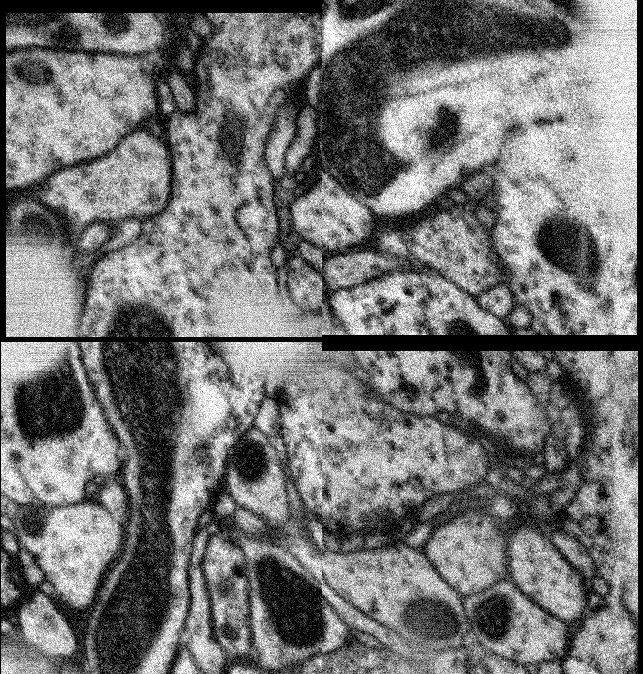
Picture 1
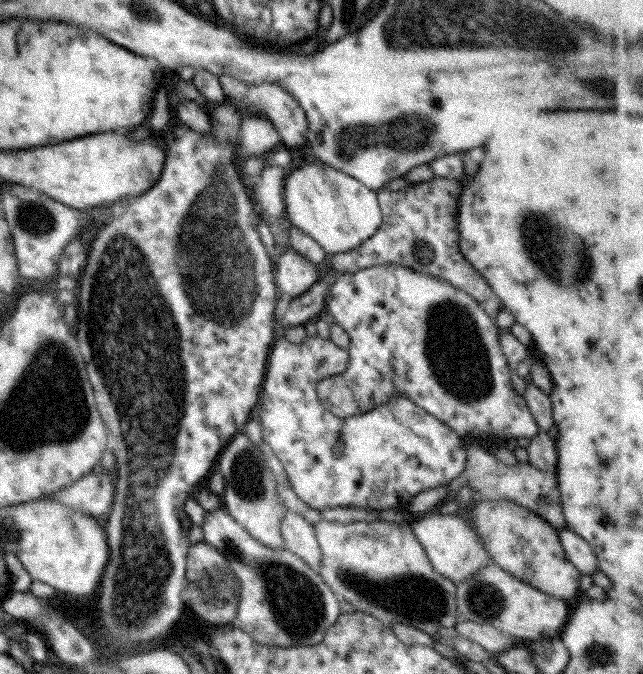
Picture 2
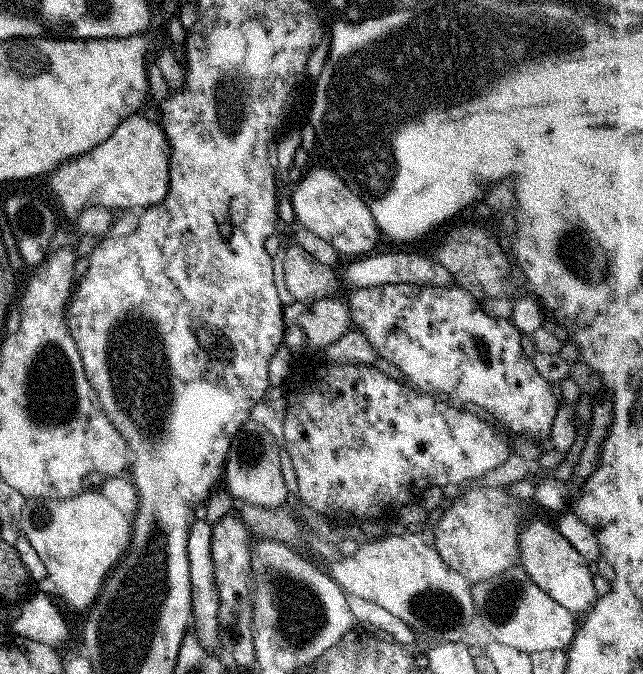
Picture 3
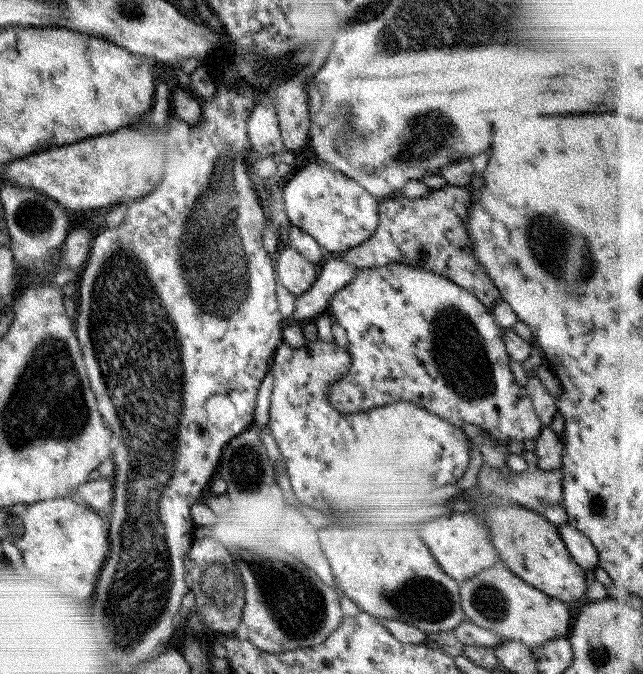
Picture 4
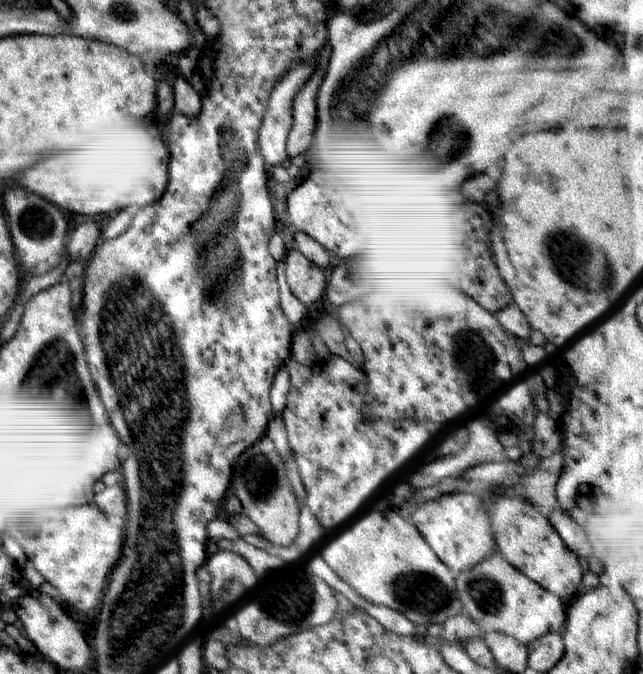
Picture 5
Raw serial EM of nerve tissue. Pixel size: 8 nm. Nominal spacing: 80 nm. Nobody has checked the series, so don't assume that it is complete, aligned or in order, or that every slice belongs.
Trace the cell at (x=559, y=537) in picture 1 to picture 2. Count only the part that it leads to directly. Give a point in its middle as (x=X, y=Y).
(x=579, y=552)

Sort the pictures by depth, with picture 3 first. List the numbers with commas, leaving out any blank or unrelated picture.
3, 1, 5, 4, 2

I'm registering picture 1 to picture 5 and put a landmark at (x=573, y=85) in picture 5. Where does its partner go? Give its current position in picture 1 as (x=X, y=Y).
(x=558, y=73)

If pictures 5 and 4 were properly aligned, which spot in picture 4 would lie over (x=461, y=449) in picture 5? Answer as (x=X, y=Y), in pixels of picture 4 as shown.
(x=476, y=466)

